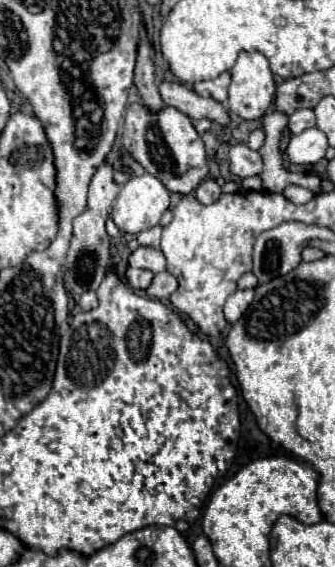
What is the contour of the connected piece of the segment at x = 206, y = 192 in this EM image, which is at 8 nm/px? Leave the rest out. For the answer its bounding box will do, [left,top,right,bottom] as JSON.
[194,180,222,204]

